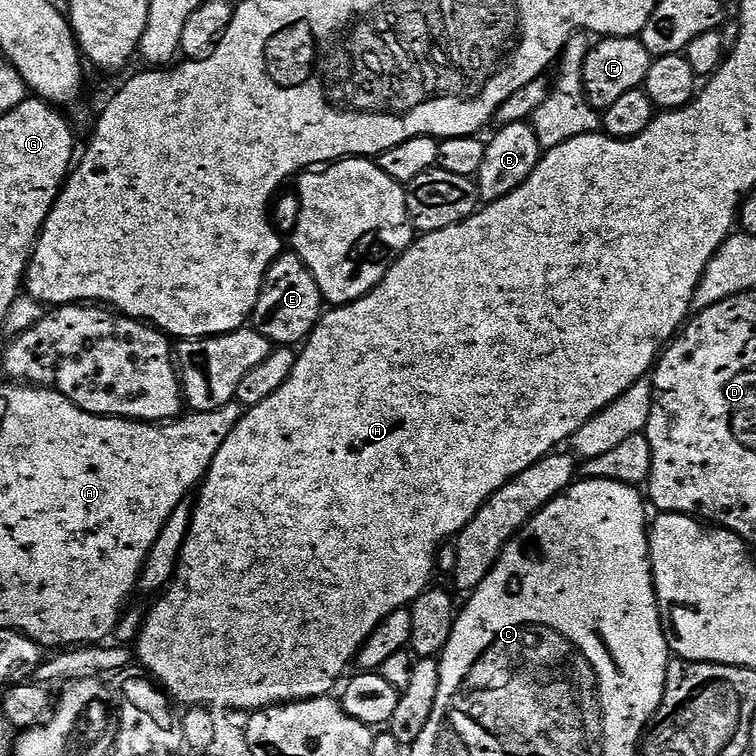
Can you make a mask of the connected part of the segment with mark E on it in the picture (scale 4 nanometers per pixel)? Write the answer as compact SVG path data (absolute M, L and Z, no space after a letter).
M284 250L264 276L264 285L252 312L252 320L256 331L271 340L273 345L296 346L307 340L308 335L316 329L325 304L318 290L318 282L314 282L302 258L291 250Z

